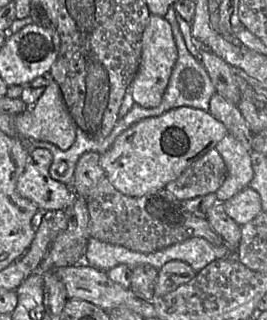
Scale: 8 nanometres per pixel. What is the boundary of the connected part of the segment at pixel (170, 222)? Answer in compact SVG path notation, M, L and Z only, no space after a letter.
M104 177L87 198L89 211L88 237L123 246L141 253L155 252L193 237L201 237L214 245L226 244L205 217L189 212L182 200L165 188L141 197L131 197L119 192Z

